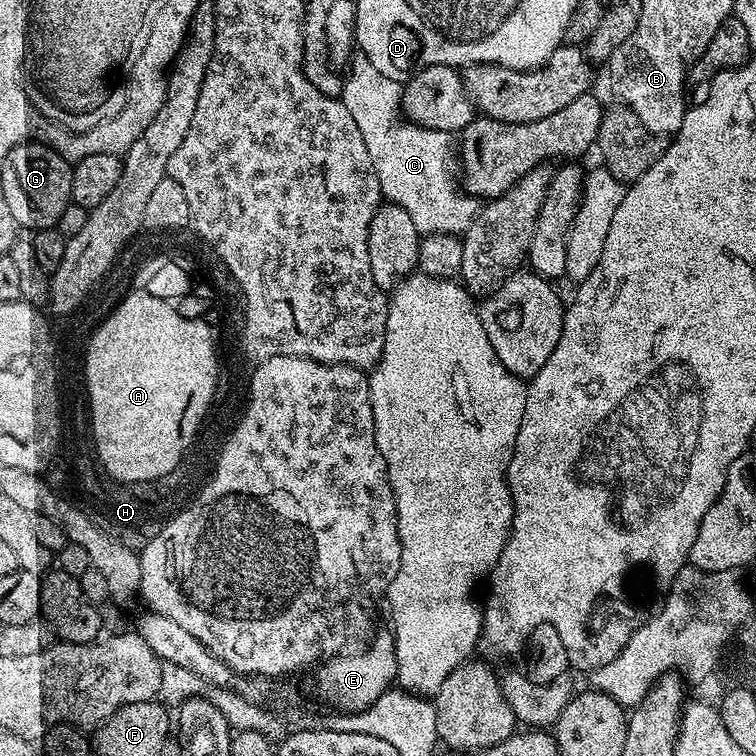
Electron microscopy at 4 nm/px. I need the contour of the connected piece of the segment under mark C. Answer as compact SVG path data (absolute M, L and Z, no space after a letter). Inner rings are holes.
M356 54L348 77L342 80L342 99L358 130L362 130L362 142L370 150L383 199L406 210L421 234L462 234L482 204L464 191L458 179L458 148L453 133L423 128L402 118L401 95L401 81L386 78L367 56Z

